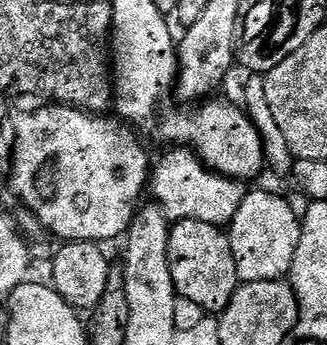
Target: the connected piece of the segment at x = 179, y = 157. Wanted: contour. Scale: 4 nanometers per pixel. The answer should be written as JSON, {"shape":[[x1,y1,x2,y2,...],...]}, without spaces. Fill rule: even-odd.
{"shape":[[179,146,168,152,171,152,168,156,157,160,149,180,150,191,155,191,154,199,167,215,168,221,196,220,220,226,230,225,243,201,244,185,205,167,186,146]]}

